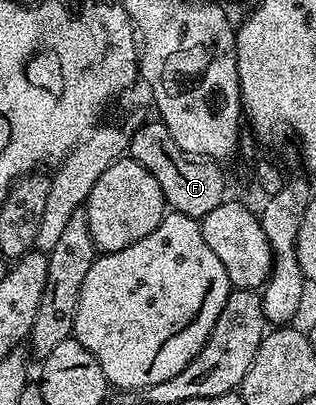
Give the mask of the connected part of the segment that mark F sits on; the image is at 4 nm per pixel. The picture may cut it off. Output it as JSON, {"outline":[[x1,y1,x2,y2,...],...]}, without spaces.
{"outline":[[149,119,131,136,129,156,140,163,160,183,167,206,175,213,195,219,208,215,227,196,226,177,217,160,203,159,183,151,180,143,172,139,172,131,160,119]]}

